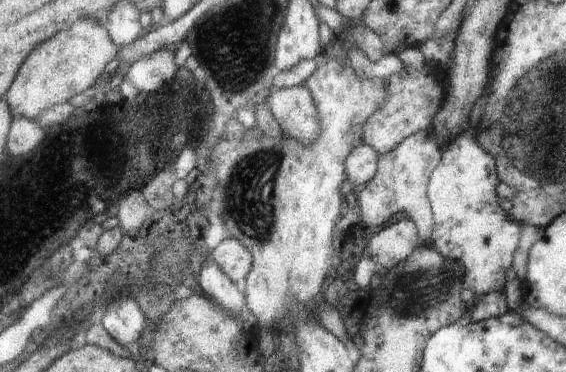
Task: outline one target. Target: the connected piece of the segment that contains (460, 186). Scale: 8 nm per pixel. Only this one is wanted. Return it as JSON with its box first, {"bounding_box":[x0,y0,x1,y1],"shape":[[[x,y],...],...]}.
{"bounding_box":[427,127,521,298],"shape":[[[470,127],[442,151],[442,163],[432,173],[427,197],[436,219],[430,237],[434,247],[443,257],[463,265],[463,289],[481,298],[505,284],[504,273],[512,265],[512,255],[519,244],[521,227],[498,205],[496,159],[480,147],[476,133],[476,129]]]}

